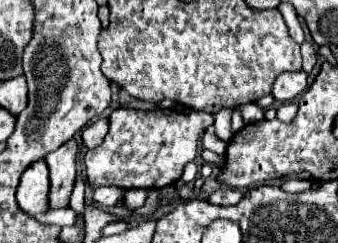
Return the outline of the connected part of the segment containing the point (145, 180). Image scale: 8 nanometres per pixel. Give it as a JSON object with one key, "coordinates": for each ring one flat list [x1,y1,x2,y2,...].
{"coordinates":[[118,108,110,114,110,130,104,142,86,152,86,178,98,186,164,188,180,180,184,166,196,160,196,148,214,116,202,110,134,110]]}

